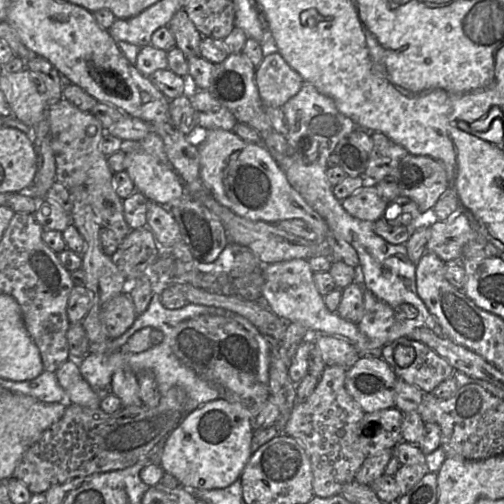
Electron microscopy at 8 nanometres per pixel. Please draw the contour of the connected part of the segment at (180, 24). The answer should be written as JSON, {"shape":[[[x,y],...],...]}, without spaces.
{"shape":[[[184,9],[173,15],[168,28],[175,38],[175,46],[183,52],[186,59],[200,55],[199,45],[202,35]]]}

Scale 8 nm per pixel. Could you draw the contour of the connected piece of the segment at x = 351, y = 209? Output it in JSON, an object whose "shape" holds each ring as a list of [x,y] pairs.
{"shape":[[[365,181],[365,186],[341,201],[348,214],[373,223],[381,218],[390,202],[380,196],[375,184],[373,181]]]}

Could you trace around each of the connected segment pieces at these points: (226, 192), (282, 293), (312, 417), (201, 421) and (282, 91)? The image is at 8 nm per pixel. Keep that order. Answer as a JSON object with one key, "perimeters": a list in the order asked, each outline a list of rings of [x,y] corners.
{"perimeters":[[[[199,125],[187,137],[198,147],[200,179],[220,204],[253,221],[275,224],[281,220],[301,219],[311,226],[319,239],[325,239],[327,223],[290,185],[262,143],[246,142],[233,131],[206,130]]],[[[292,259],[262,266],[263,283],[261,295],[264,304],[278,317],[287,322],[299,322],[307,327],[311,333],[327,334],[344,337],[356,348],[361,356],[379,355],[376,344],[362,334],[357,323],[345,320],[336,312],[331,312],[324,303],[322,296],[313,281],[314,272],[311,270],[308,260]]],[[[326,366],[313,393],[305,402],[293,407],[283,429],[284,434],[295,438],[304,447],[311,464],[313,494],[322,498],[338,494],[346,483],[354,480],[357,470],[367,458],[358,436],[359,423],[365,411],[345,388],[346,371],[342,366]]],[[[223,398],[209,401],[185,415],[166,437],[160,466],[191,491],[226,488],[240,478],[251,456],[253,432],[250,414],[243,406]]],[[[270,48],[255,69],[255,83],[264,106],[282,108],[299,92],[303,79],[277,50]]]]}

